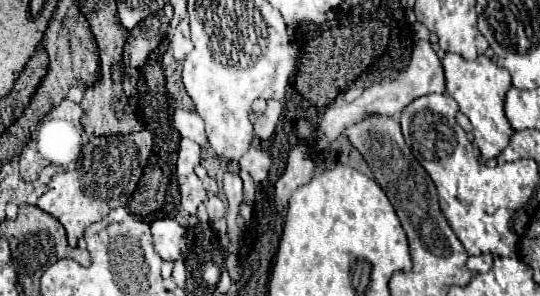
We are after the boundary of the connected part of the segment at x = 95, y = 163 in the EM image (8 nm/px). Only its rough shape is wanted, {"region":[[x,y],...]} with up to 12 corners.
{"region":[[148,130],[92,138],[36,206],[76,246],[128,204],[152,150]]}

